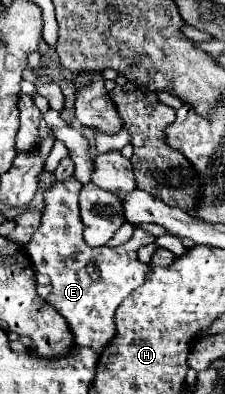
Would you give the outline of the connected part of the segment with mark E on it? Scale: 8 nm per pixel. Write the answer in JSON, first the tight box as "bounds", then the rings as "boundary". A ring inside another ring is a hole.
{"bounds":[27,178,156,354],"boundary":[[[69,178],[65,182],[55,182],[45,192],[43,222],[37,234],[27,244],[27,254],[33,268],[51,278],[53,290],[47,296],[47,302],[55,306],[55,310],[59,310],[63,318],[67,318],[67,324],[75,334],[75,342],[101,354],[115,338],[115,324],[111,324],[115,308],[131,294],[131,290],[141,286],[151,272],[151,266],[137,258],[138,250],[141,246],[154,243],[156,237],[143,228],[135,228],[131,239],[120,246],[89,248],[81,234],[81,218],[77,204],[79,190],[81,184],[75,178]],[[89,260],[95,260],[101,272],[99,282],[93,282],[85,270]]]}

